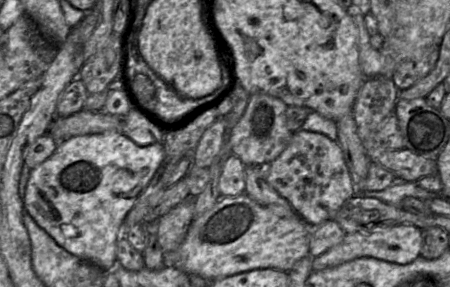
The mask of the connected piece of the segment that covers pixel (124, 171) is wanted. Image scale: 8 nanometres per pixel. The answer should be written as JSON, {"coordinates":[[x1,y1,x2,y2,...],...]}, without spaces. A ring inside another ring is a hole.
{"coordinates":[[121,131,79,135,57,142,55,152,30,171,23,198,24,209,59,246,81,261,111,271,117,264,116,244,123,233,124,219,162,164,164,144,139,146]]}

